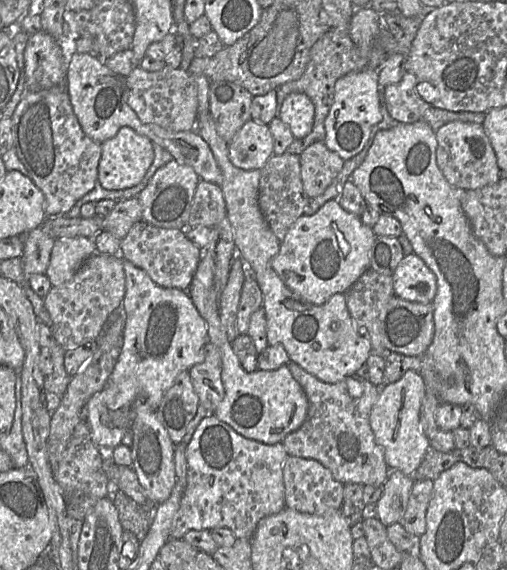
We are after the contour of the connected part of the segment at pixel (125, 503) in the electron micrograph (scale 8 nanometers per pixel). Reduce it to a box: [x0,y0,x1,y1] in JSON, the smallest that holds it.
[112,490,157,542]

